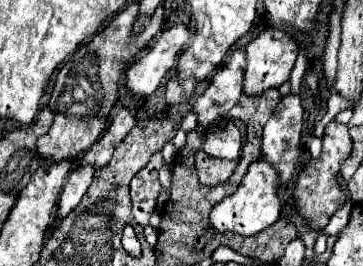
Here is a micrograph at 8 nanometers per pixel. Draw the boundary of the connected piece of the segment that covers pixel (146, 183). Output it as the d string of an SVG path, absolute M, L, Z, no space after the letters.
M155 152L149 164L139 170L131 180L131 202L133 202L133 218L137 224L147 226L149 218L157 206L157 196L161 192L157 172L163 166L161 152Z

